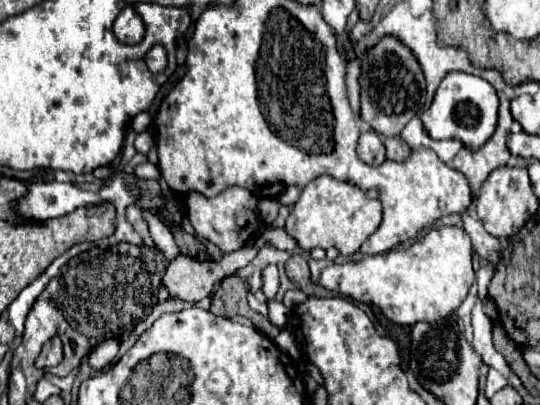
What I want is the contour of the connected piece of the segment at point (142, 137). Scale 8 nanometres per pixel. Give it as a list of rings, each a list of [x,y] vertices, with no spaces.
[[[141,132],[141,134],[137,134],[137,138],[135,138],[135,150],[137,150],[137,152],[147,154],[149,148],[151,148],[151,144],[153,144],[153,138],[151,138],[149,132]]]

